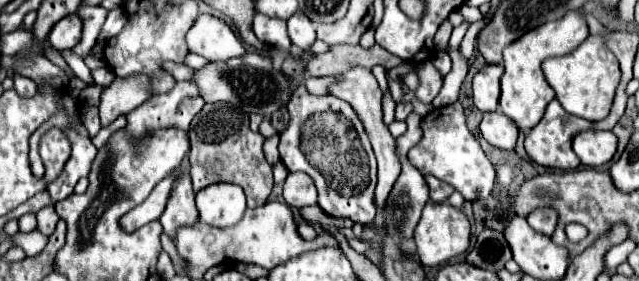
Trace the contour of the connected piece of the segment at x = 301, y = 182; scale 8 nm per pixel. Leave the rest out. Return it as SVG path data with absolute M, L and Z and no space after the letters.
M303 172L289 174L285 180L285 202L291 208L303 208L317 204L317 190L313 186L313 180L305 176Z

